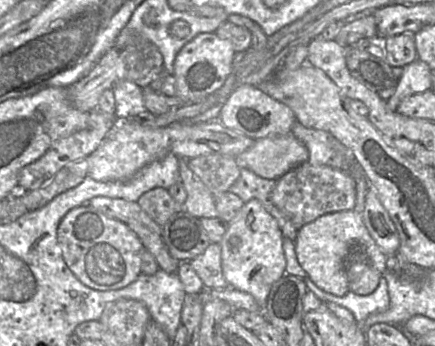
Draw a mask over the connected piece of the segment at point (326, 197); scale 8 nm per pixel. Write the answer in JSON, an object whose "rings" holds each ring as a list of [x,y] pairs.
{"rings":[[[305,162],[277,179],[271,200],[299,230],[324,214],[353,210],[356,204],[356,183],[349,174],[339,169]]]}

